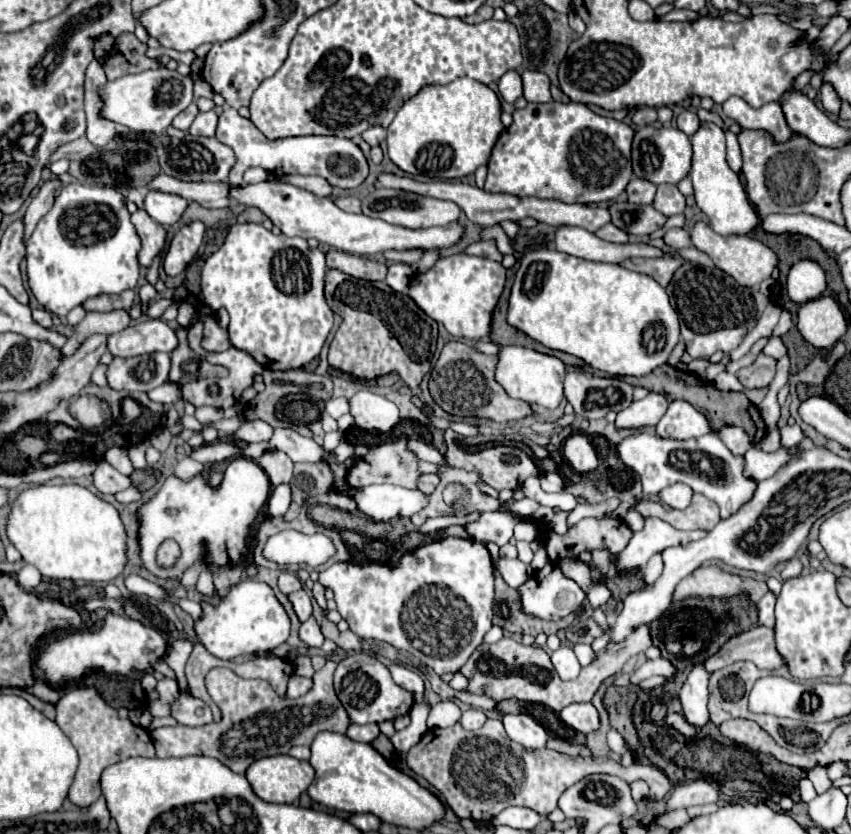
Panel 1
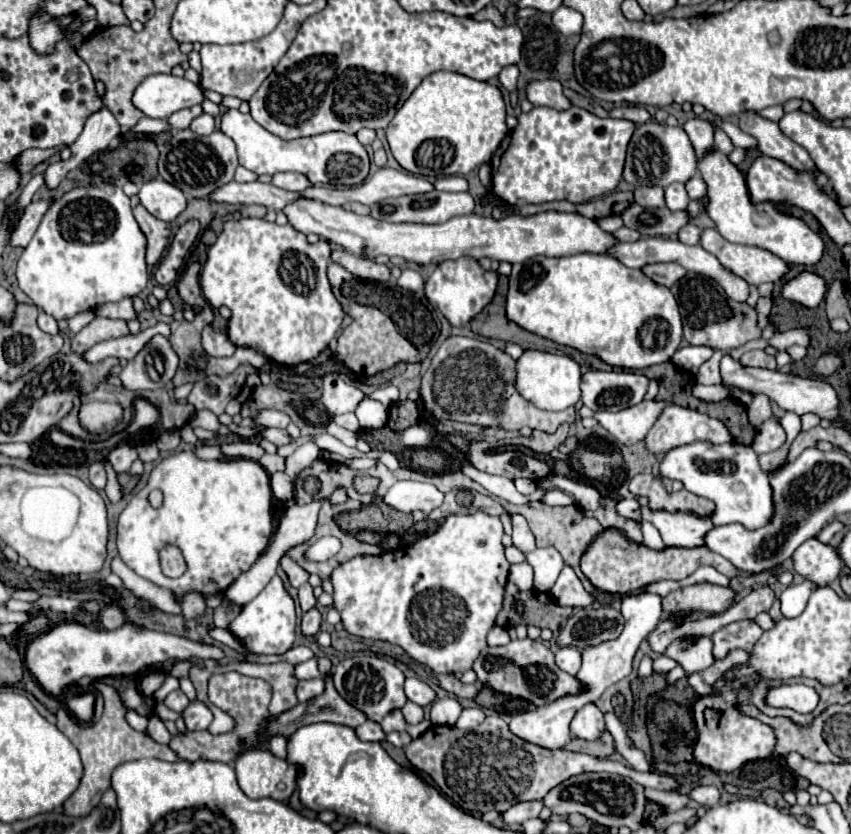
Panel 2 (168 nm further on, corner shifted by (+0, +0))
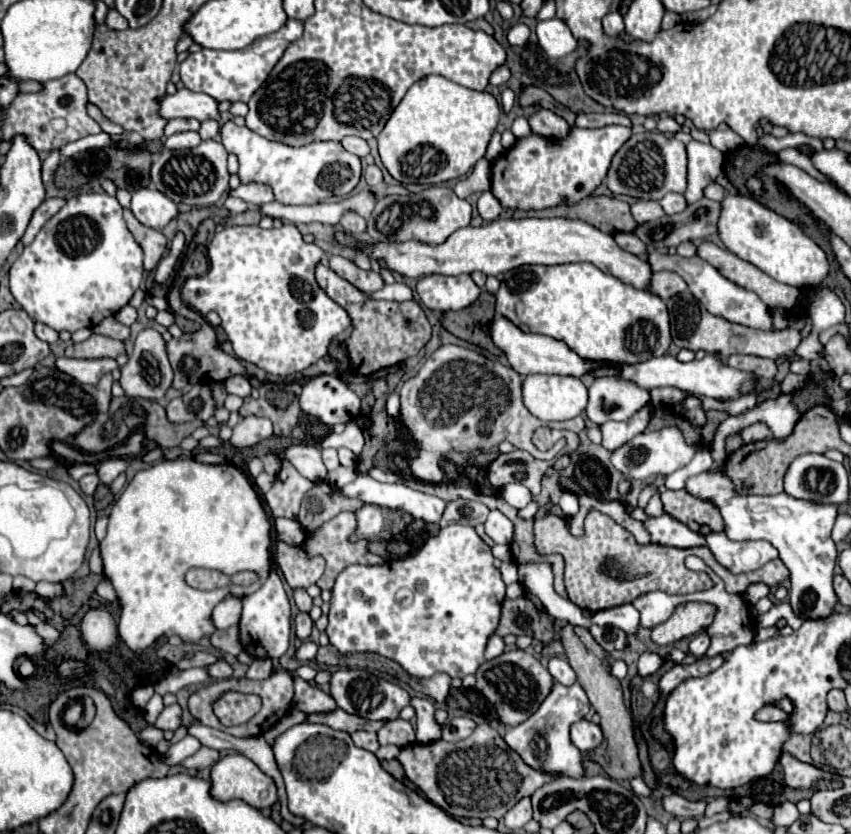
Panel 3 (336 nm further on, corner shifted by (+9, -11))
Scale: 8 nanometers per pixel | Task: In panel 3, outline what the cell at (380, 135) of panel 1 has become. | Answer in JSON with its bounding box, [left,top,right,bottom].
[342,137,370,159]

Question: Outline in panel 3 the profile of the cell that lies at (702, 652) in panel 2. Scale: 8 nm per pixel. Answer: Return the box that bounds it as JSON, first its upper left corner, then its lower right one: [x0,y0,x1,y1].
[688,633,710,659]

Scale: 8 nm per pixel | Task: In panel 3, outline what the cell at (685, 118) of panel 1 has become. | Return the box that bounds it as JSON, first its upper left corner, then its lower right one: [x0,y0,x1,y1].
[684,139,724,205]

